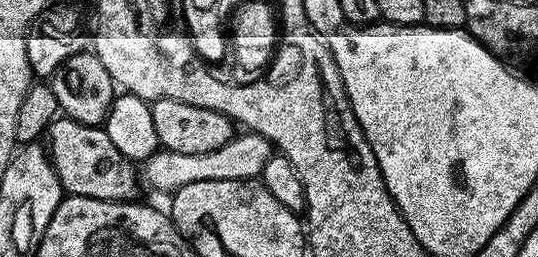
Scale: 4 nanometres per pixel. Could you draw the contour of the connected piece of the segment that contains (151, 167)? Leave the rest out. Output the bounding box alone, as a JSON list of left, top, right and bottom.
[141,131,273,194]

